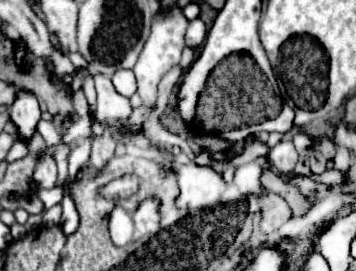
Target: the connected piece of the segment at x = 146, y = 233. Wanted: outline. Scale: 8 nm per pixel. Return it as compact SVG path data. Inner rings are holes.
M147 199L139 205L139 209L134 212L133 219L137 234L141 238L134 240L134 245L144 245L154 237L160 230L159 201L157 199Z

